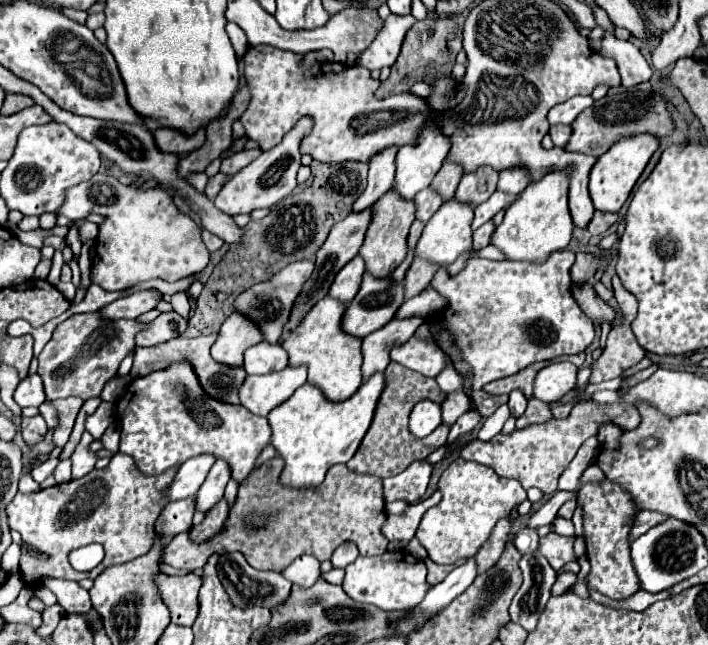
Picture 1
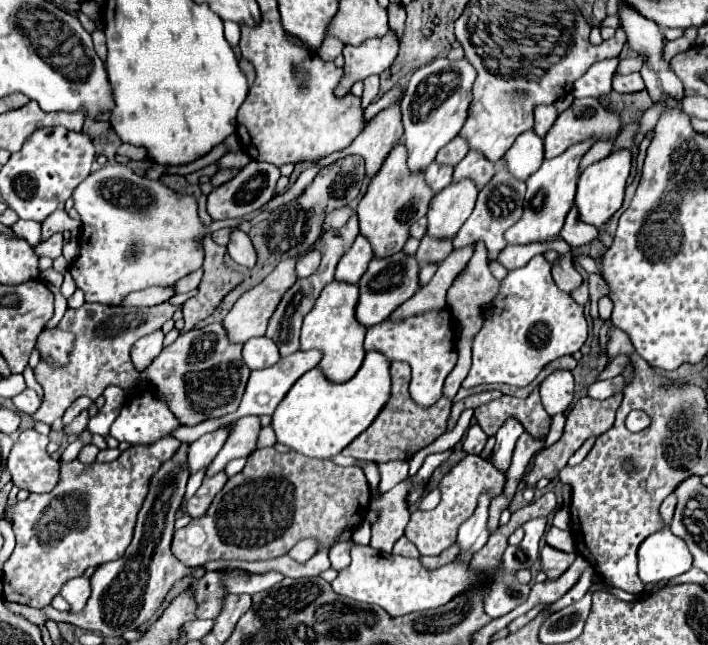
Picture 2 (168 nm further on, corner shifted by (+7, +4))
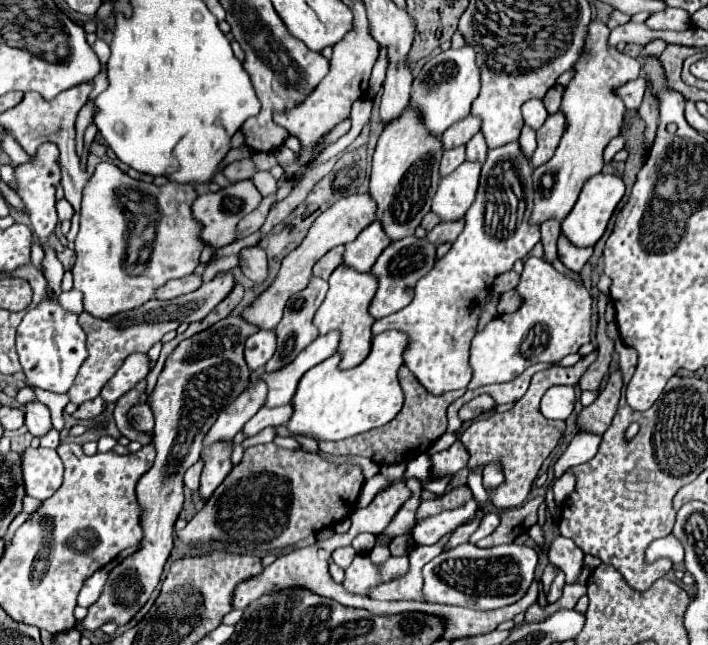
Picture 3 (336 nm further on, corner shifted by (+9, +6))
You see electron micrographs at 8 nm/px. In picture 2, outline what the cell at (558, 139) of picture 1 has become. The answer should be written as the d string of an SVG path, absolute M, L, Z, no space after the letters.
M540 105L540 107L536 107L536 113L534 113L534 131L540 135L540 137L544 137L546 135L546 131L552 127L552 123L556 121L556 117L558 117L558 113L556 113L556 109L552 107L552 105Z

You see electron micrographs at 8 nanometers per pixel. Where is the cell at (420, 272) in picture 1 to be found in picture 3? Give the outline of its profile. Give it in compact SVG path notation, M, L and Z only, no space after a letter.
M464 219L442 221L428 233L428 239L434 241L436 245L446 243L446 241L456 241L456 237L462 233L462 229L464 229Z

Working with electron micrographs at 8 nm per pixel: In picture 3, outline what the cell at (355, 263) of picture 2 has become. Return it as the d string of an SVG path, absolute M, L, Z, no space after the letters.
M374 221L350 245L346 245L344 263L366 273L372 269L374 261L388 245L390 245L388 235L384 233L382 225L378 221Z

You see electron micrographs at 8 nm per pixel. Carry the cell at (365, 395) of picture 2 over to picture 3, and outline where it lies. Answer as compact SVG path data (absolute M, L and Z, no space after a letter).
M384 331L374 337L370 355L354 369L340 369L340 353L318 363L300 379L294 395L294 413L288 421L290 433L302 433L314 439L338 441L390 423L402 409L404 393L398 383L398 369L404 365L404 351L410 337L402 331Z

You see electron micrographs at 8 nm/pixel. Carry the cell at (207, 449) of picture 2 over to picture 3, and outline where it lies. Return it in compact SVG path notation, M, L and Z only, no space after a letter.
M258 381L254 385L248 385L216 419L216 423L210 427L210 433L206 435L204 445L212 445L214 441L226 441L232 439L244 425L258 413L258 409L266 403L268 387L264 381Z

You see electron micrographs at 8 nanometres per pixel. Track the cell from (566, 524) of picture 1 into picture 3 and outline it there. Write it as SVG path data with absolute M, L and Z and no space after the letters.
M556 537L554 543L550 545L548 549L548 557L550 557L550 563L560 567L566 575L566 583L576 583L580 573L582 573L582 559L584 559L584 553L570 541L570 539L564 539L564 537Z

